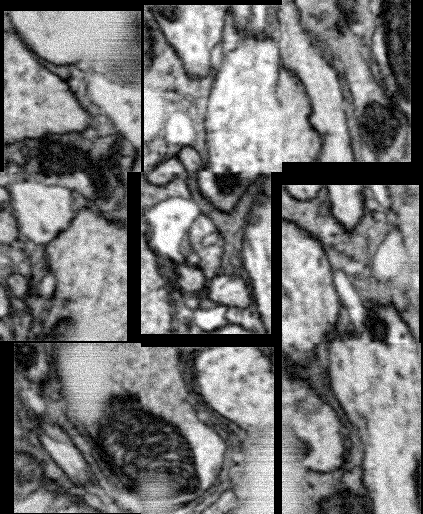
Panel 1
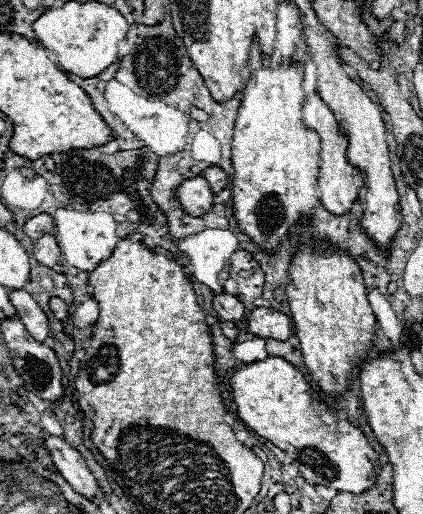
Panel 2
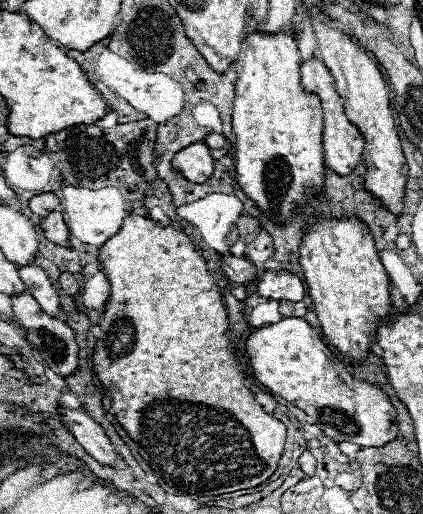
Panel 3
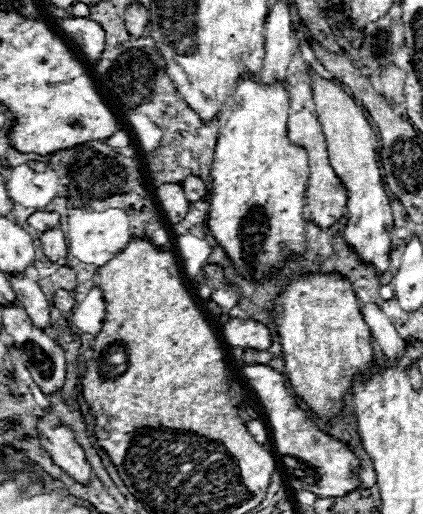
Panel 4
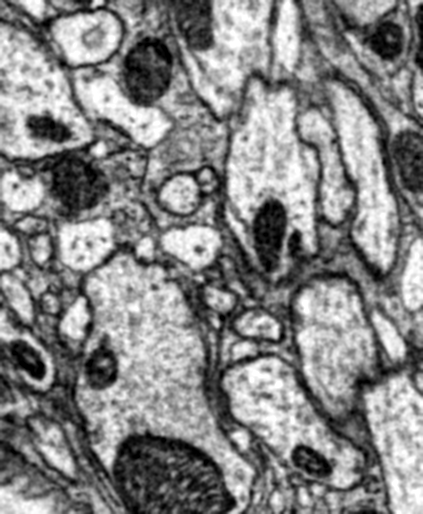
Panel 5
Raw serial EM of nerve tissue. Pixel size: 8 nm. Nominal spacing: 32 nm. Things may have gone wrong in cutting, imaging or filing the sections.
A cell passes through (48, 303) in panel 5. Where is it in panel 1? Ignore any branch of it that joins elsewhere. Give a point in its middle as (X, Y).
(21, 287)

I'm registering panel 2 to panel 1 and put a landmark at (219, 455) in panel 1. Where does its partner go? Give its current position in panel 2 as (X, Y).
(259, 474)

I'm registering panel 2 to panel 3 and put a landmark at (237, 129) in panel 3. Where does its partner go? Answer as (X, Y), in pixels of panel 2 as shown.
(233, 165)

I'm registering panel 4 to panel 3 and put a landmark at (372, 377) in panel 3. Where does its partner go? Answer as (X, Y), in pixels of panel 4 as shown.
(341, 427)

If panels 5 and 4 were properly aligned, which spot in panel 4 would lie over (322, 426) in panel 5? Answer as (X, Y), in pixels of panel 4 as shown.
(309, 433)

